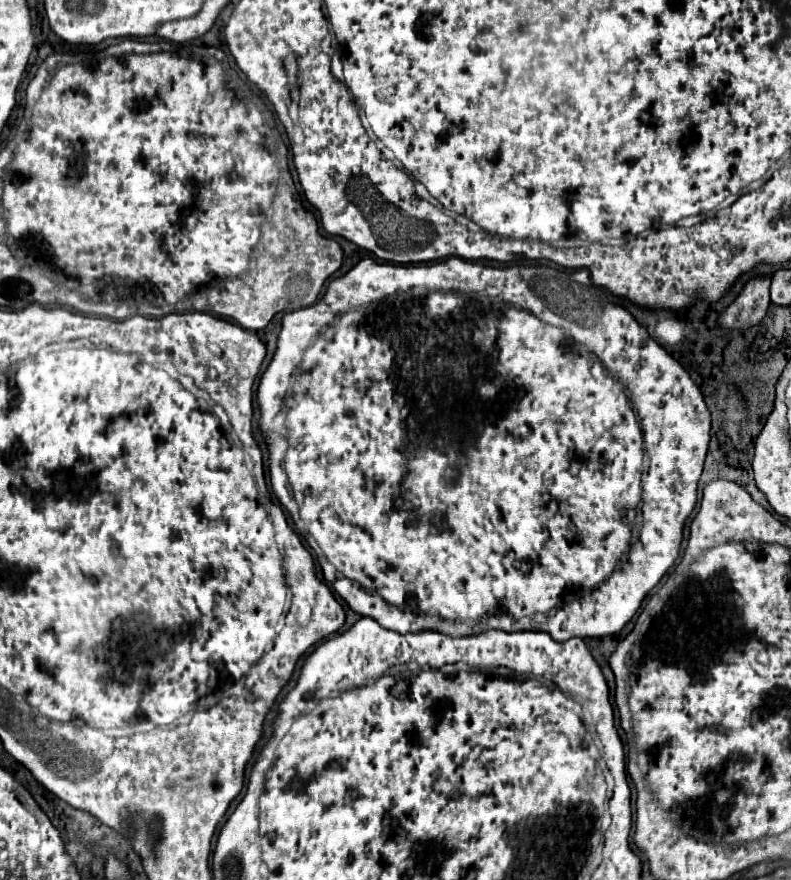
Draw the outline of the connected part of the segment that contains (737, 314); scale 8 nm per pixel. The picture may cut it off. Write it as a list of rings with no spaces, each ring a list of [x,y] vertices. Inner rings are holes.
[[[769,277],[751,279],[741,295],[719,315],[717,325],[723,329],[745,331],[755,323],[761,323],[771,301],[769,301]]]

